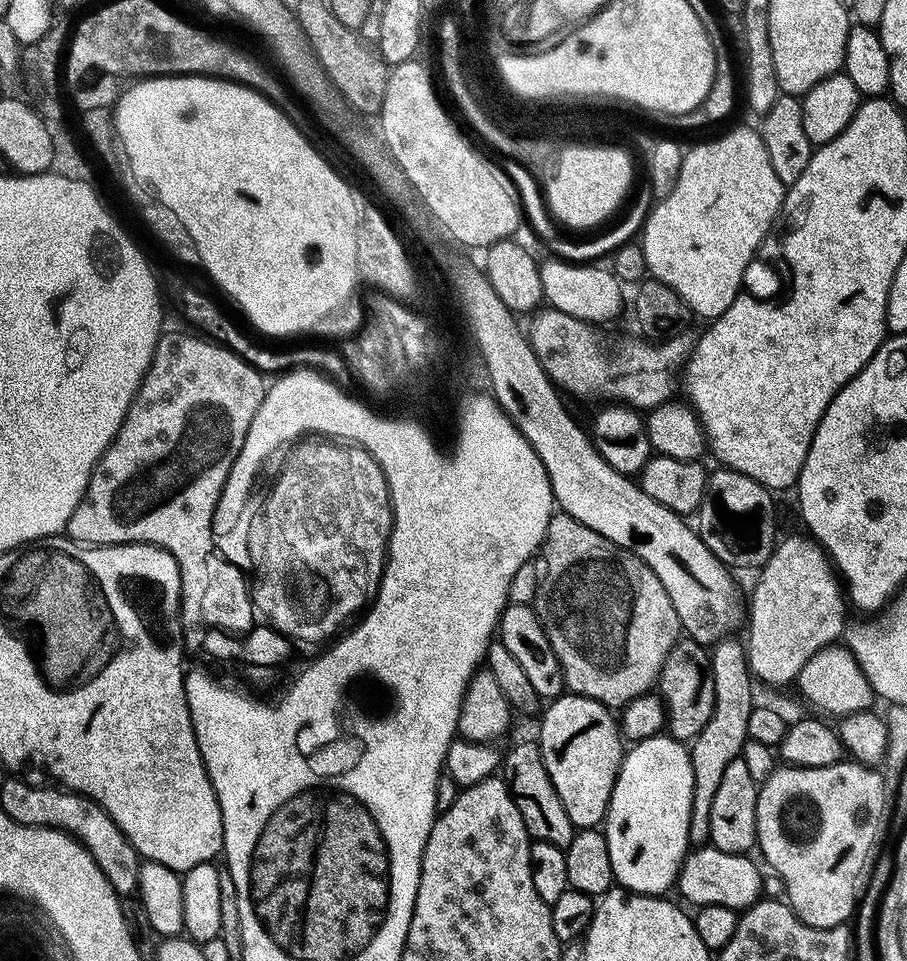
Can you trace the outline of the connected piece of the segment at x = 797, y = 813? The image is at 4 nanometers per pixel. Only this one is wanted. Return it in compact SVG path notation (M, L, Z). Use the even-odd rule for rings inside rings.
M855 762L817 768L776 766L759 785L756 807L758 852L780 875L784 883L783 895L802 922L815 928L833 928L848 924L853 919L868 888L876 857L885 843L884 827L890 824L890 810L885 803L883 786L884 777L875 767Z

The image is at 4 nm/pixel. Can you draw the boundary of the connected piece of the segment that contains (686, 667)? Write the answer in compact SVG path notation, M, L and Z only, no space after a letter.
M682 638L671 648L663 663L657 680L659 695L664 698L665 708L668 712L666 718L666 730L673 740L681 742L692 742L702 730L715 711L716 688L710 668L710 656L707 649L691 638Z

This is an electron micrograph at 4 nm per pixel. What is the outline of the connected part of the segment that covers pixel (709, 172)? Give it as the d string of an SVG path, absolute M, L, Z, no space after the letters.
M755 127L736 128L717 140L689 147L678 170L678 182L674 182L670 194L655 201L644 222L639 243L646 254L648 276L676 291L697 317L720 316L730 302L741 295L742 274L746 266L757 259L760 245L773 231L784 204L785 191L786 186L775 173L761 133Z

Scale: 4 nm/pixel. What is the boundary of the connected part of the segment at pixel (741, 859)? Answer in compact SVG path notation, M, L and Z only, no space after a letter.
M711 846L689 851L680 866L675 887L692 903L692 906L730 906L737 910L749 908L761 899L760 872L751 855L726 854Z

